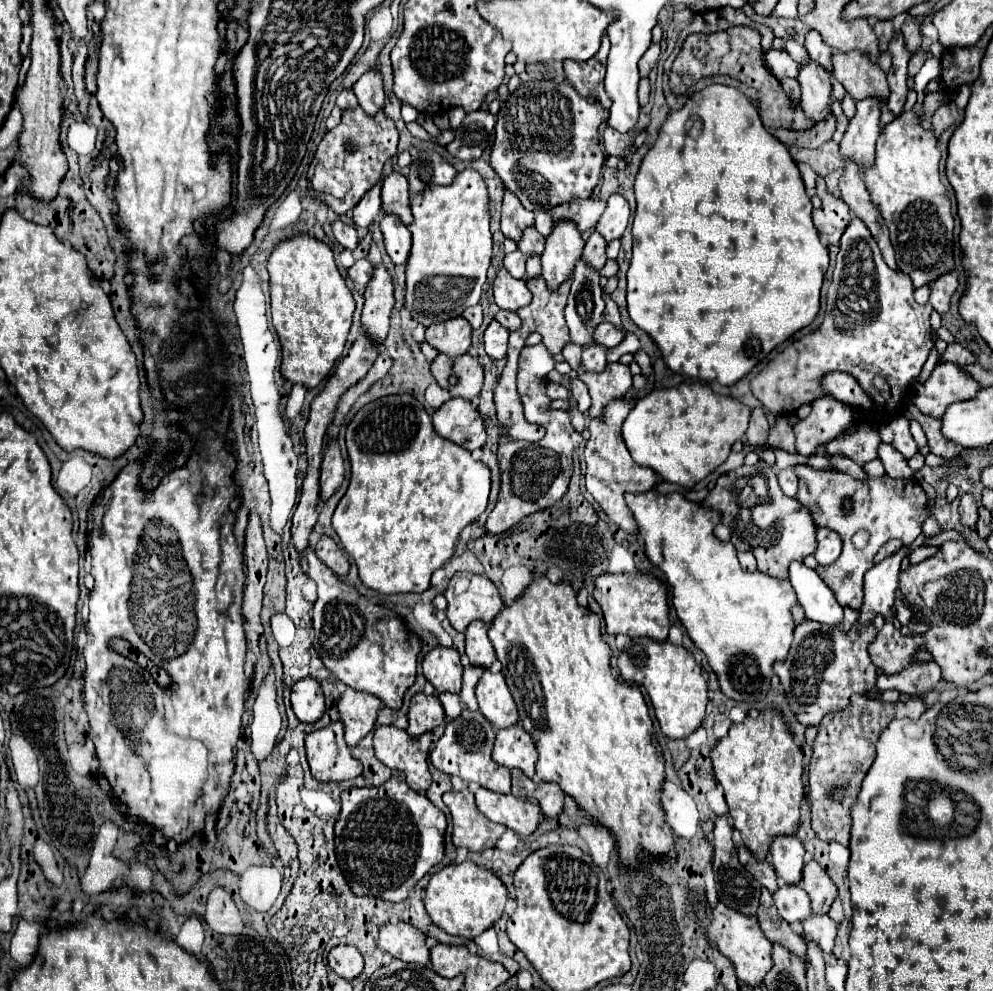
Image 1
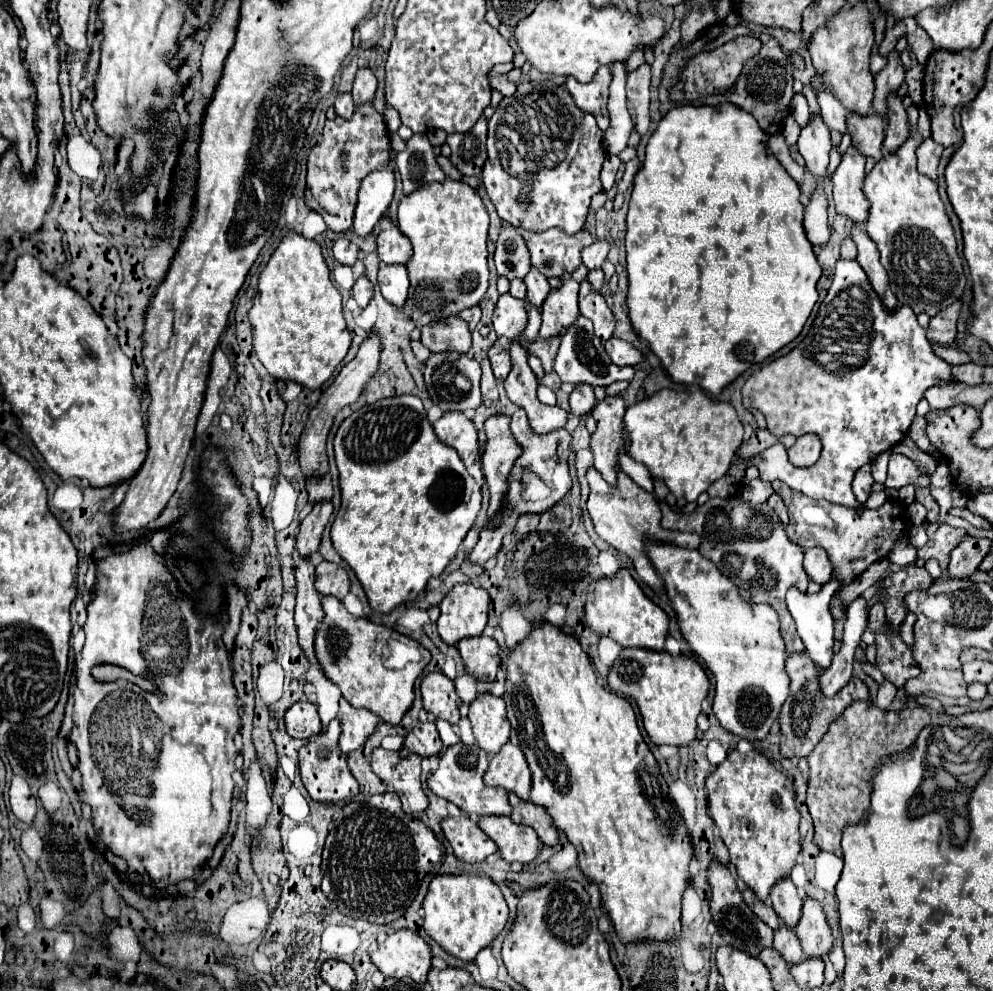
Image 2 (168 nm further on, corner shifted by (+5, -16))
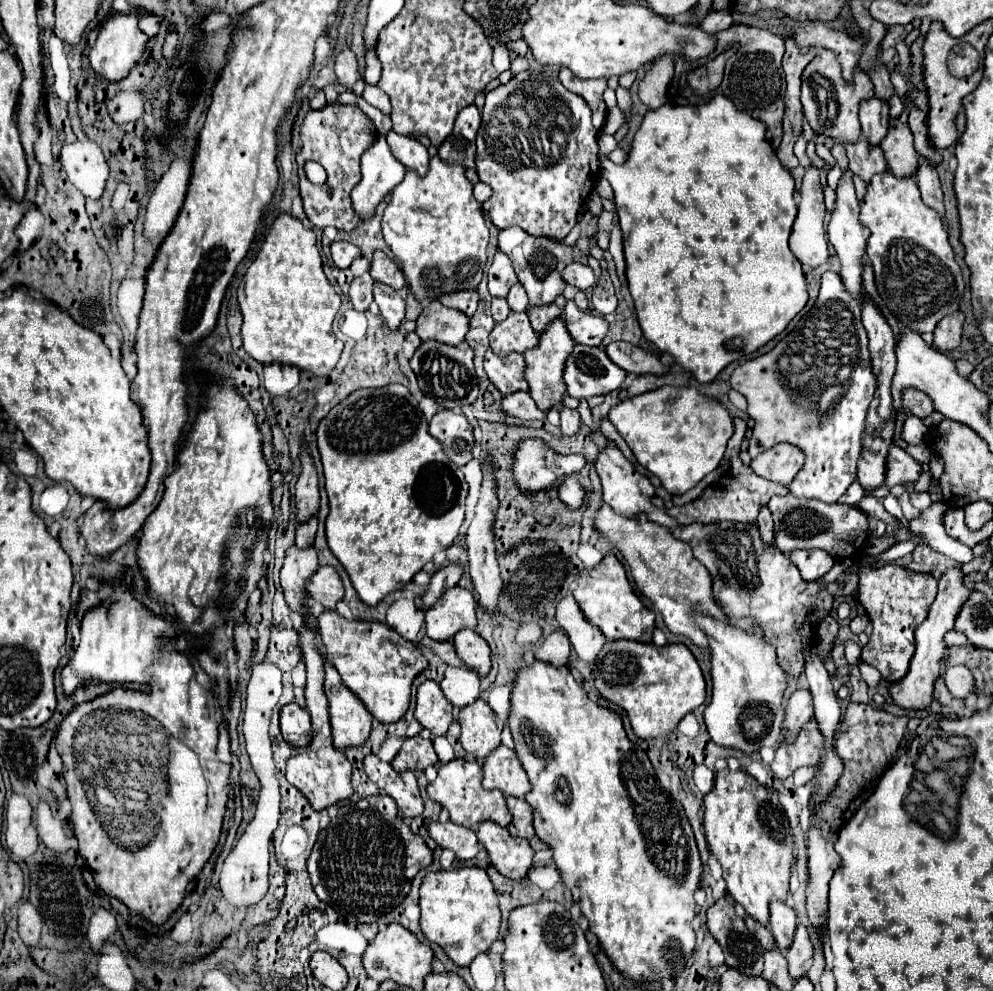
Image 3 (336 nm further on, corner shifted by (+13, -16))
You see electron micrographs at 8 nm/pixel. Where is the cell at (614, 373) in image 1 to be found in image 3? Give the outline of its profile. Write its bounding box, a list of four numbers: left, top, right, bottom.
[595,438,677,530]

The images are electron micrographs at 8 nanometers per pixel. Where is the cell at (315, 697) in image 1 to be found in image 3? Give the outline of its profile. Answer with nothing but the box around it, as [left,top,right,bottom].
[281,702,313,748]

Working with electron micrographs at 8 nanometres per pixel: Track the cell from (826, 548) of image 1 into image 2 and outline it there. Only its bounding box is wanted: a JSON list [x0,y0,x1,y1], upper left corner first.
[805,548,833,584]

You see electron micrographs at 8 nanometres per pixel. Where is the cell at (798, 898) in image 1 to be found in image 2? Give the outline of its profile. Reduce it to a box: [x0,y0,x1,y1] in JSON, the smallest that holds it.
[773,928,803,966]

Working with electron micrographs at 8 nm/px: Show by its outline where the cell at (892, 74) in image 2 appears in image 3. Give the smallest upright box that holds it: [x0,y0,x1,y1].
[859,98,889,144]

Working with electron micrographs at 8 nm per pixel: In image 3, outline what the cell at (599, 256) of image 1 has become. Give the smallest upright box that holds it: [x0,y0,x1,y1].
[563,300,609,346]

